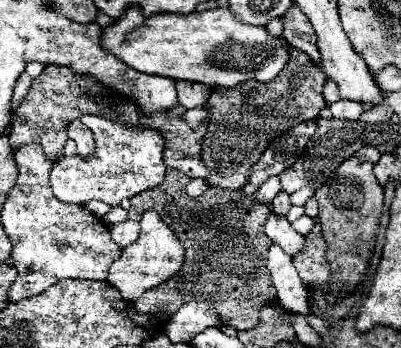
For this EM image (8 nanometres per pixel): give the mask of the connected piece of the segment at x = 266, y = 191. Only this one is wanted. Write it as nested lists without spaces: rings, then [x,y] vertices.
[[[275,176],[275,178],[269,178],[265,184],[261,184],[261,186],[257,188],[257,192],[253,194],[253,198],[255,198],[257,202],[261,202],[261,204],[271,206],[273,198],[275,198],[279,192],[281,192],[281,184],[279,184],[279,178]]]

